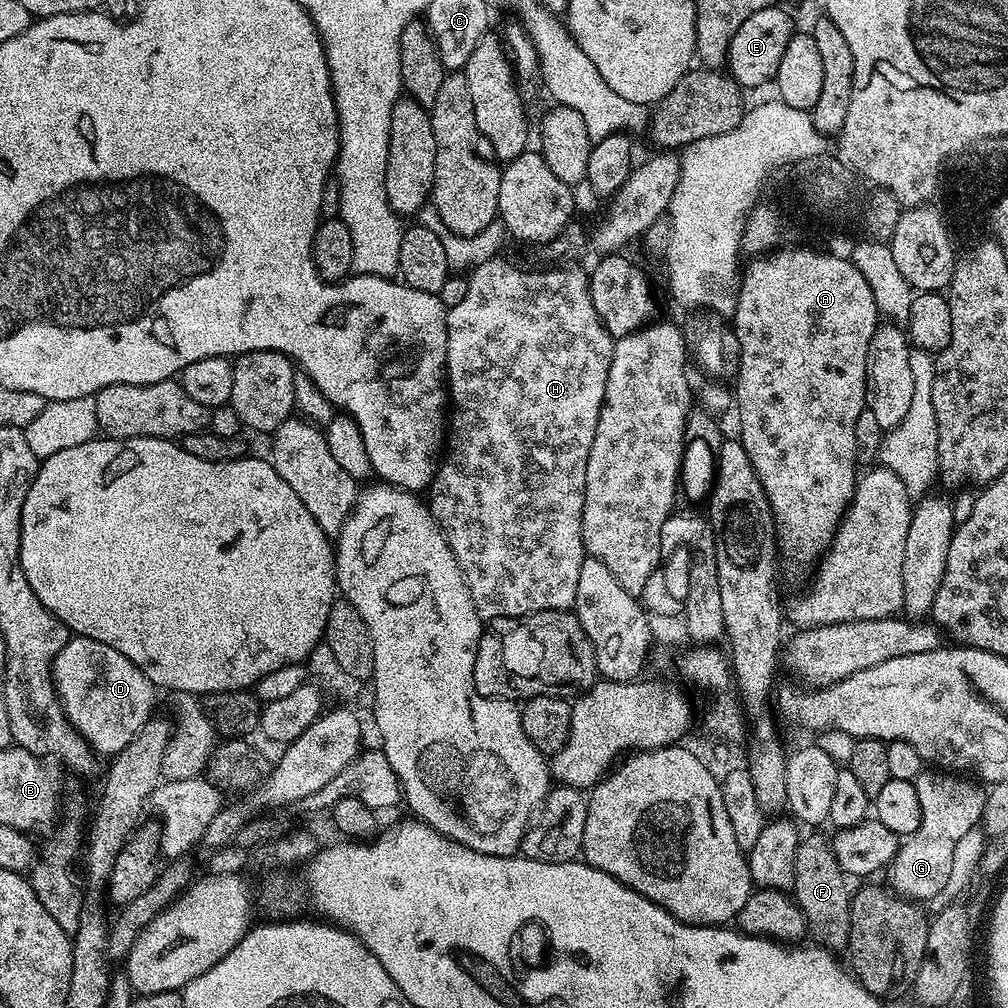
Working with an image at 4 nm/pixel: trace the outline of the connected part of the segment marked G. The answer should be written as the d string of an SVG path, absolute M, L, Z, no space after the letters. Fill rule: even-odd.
M924 770L916 777L916 787L926 790L922 822L913 836L901 843L890 865L891 887L901 896L917 902L931 901L942 890L942 886L946 886L950 879L950 866L954 863L954 849L971 828L981 823L984 814L985 793L979 792L971 782L971 779L948 770Z

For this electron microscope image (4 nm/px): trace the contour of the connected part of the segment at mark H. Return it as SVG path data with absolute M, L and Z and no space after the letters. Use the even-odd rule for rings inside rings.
M493 258L482 262L476 268L471 269L468 280L468 289L464 297L448 308L446 318L446 366L448 375L446 387L451 400L450 408L450 435L446 440L446 451L443 453L440 467L436 469L436 477L433 478L426 492L426 503L431 510L432 516L438 522L438 526L444 531L444 537L448 540L450 550L458 562L458 566L464 571L466 586L470 590L470 598L474 598L474 606L478 610L481 621L497 620L500 616L529 616L531 612L545 612L546 610L558 610L563 612L571 609L576 602L578 594L578 573L582 570L582 562L585 558L584 543L582 542L582 510L586 502L586 462L590 458L590 446L594 446L594 430L598 430L598 414L602 410L602 402L606 394L606 378L610 374L610 362L612 361L612 345L614 338L606 330L606 326L598 318L598 310L594 310L594 302L590 298L588 289L589 273L580 268L548 268L545 272L531 272L528 268L519 268L508 260Z

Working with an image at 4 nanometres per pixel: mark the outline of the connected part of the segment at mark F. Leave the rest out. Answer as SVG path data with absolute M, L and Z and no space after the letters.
M805 835L798 846L798 854L794 858L794 886L791 895L802 910L808 923L807 935L813 936L820 946L832 944L847 945L850 934L850 918L852 902L850 899L849 877L845 876L838 858L834 858L832 841L826 835Z

